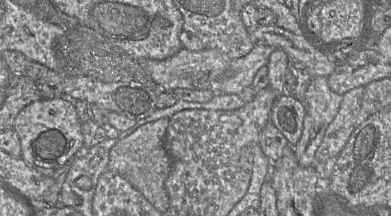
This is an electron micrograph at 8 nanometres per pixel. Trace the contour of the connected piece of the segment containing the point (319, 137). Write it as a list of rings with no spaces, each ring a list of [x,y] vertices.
[[[327,77],[312,78],[305,96],[306,114],[302,136],[294,146],[300,166],[312,166],[315,153],[322,143],[328,126],[339,112],[342,101],[343,95],[330,89]]]

